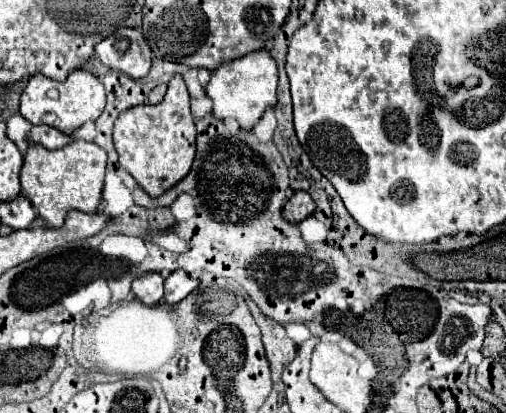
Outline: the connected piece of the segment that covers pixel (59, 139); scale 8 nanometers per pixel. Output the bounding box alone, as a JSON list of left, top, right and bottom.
[28,127,74,149]

